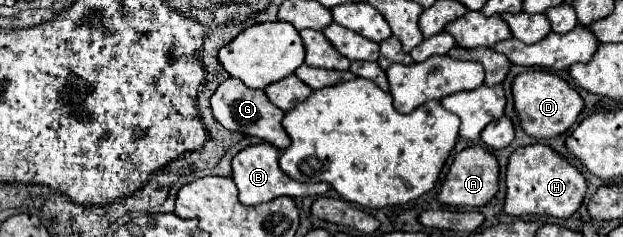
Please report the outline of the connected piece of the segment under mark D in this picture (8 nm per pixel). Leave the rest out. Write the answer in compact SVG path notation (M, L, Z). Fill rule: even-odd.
M525 71L517 75L513 81L513 101L523 131L537 139L549 139L565 133L571 129L583 109L581 95L559 75L547 71Z

